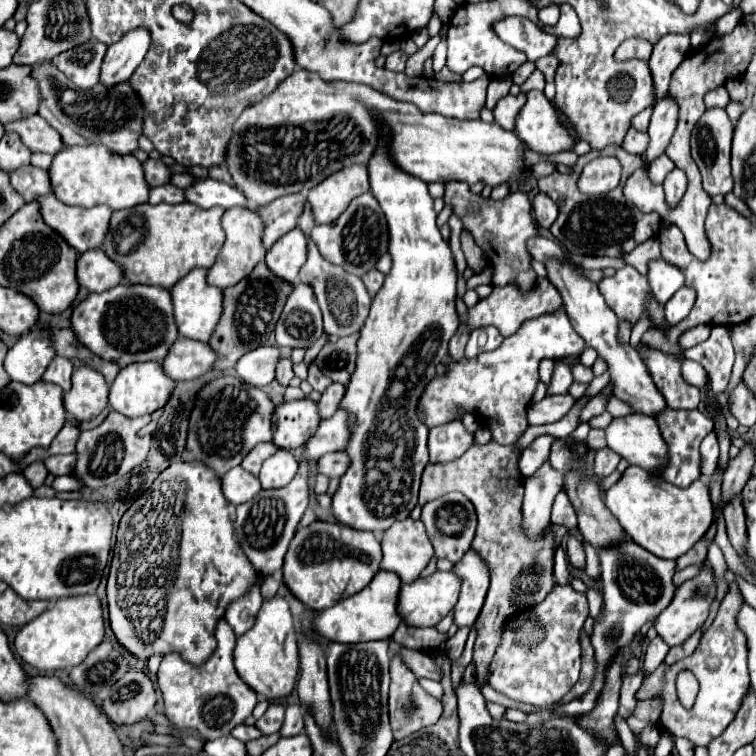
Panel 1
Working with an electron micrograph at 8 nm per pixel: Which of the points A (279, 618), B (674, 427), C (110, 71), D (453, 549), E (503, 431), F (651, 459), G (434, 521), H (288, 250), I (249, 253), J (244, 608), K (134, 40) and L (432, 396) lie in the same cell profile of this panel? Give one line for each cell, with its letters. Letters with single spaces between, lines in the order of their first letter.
A
B
C K
D G
E L
F
H
I
J

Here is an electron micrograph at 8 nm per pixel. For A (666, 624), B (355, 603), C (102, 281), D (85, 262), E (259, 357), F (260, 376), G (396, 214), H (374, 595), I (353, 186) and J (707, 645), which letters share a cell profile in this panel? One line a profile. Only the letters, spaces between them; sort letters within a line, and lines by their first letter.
A
B H
C D
E F
G
I
J

